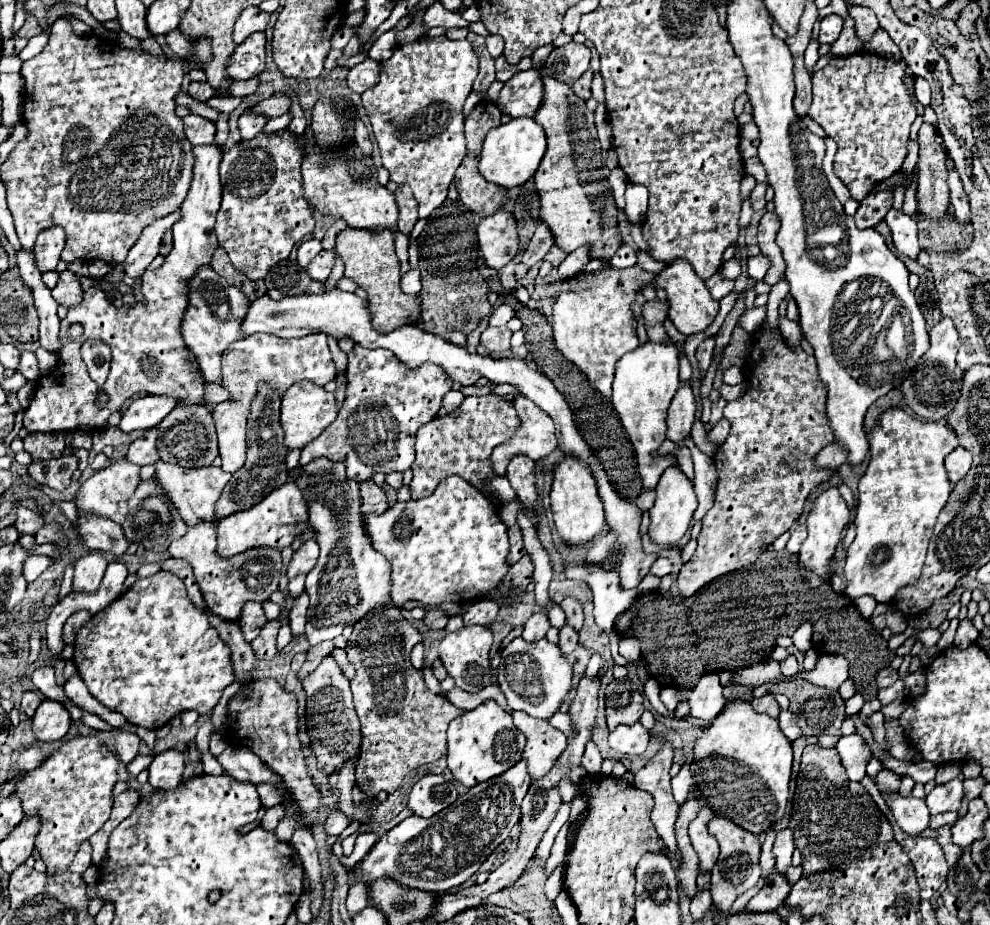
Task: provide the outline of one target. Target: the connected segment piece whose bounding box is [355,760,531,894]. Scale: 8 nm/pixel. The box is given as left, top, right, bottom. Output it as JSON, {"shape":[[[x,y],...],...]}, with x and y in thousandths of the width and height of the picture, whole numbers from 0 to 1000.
{"shape":[[[530,822],[520,826],[514,835],[502,839],[502,843],[492,843],[474,852],[472,858],[462,863],[458,874],[449,874],[445,882],[437,886],[425,886],[423,882],[413,882],[395,895],[373,921],[371,930],[359,938],[361,949],[375,956],[381,949],[393,947],[407,958],[452,964],[466,958],[472,949],[484,943],[484,936],[508,912],[516,895],[524,889],[526,867],[536,850],[536,839],[530,830]]]}

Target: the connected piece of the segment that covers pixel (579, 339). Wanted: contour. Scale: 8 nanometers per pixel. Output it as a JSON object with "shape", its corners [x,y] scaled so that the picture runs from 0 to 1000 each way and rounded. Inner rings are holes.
{"shape":[[[645,288],[639,290],[605,290],[599,296],[583,296],[573,301],[559,329],[559,359],[561,372],[567,383],[579,391],[587,402],[593,404],[599,419],[609,428],[617,428],[617,413],[621,402],[621,391],[635,378],[645,374],[637,329],[649,307],[660,305],[662,296],[652,294]]]}

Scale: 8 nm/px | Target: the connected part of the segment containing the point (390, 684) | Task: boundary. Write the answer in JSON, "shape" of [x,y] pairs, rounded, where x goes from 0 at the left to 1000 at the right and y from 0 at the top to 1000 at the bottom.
{"shape":[[[395,655],[393,668],[377,664],[365,675],[359,675],[348,701],[361,724],[355,735],[355,746],[367,796],[359,835],[361,850],[375,865],[385,854],[397,858],[415,832],[449,817],[452,785],[468,772],[468,768],[460,765],[449,752],[437,750],[431,744],[427,729],[413,716],[413,707],[423,694],[427,694],[425,683]]]}

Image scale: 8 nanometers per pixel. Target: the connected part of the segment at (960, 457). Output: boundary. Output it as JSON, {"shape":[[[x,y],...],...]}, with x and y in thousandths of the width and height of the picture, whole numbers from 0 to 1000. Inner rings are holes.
{"shape":[[[965,484],[957,495],[955,495],[955,506],[959,510],[959,519],[963,523],[967,523],[969,519],[973,519],[981,506],[981,489],[975,484]]]}

